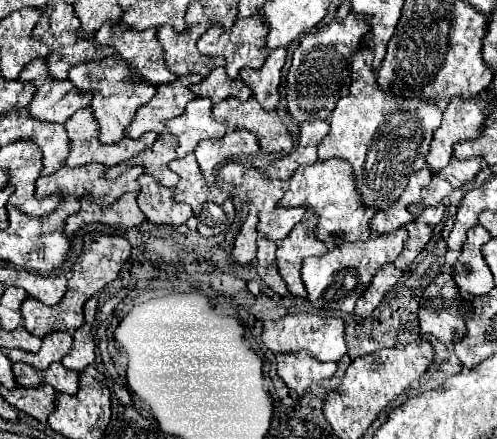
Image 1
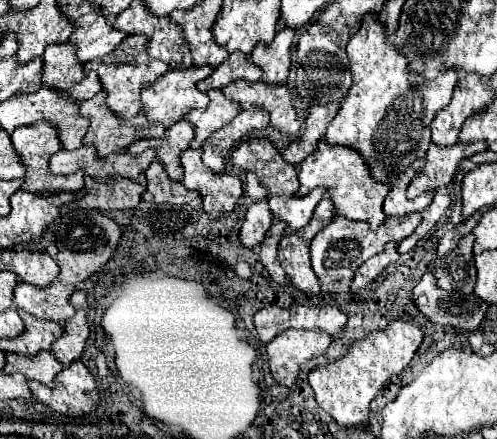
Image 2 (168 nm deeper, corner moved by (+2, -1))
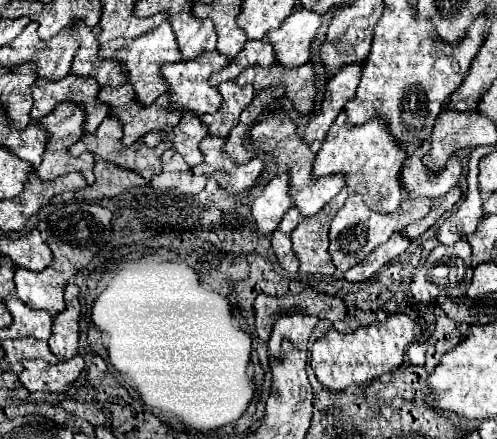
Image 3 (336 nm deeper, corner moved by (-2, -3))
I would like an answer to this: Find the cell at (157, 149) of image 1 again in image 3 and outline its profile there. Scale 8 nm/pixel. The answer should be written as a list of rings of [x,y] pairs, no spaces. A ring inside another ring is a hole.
[[[186,112],[184,118],[180,120],[180,124],[174,126],[166,134],[168,134],[168,138],[162,138],[162,140],[170,140],[174,144],[174,148],[184,156],[186,164],[196,166],[204,160],[204,154],[200,152],[198,144],[202,138],[208,136],[208,128],[202,124],[198,114]]]

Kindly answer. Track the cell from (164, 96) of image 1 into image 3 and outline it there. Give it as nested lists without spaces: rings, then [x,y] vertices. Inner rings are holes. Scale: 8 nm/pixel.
[[[212,50],[212,52],[204,52],[194,60],[186,60],[186,62],[174,62],[174,64],[164,64],[162,74],[164,80],[168,80],[168,94],[172,98],[172,108],[176,110],[184,110],[184,112],[196,112],[196,114],[206,114],[206,112],[216,112],[220,108],[222,96],[220,92],[210,86],[208,78],[212,72],[224,68],[230,62],[228,56]]]

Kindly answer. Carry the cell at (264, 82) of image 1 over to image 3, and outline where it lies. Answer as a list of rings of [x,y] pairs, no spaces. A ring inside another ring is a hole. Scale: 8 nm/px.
[[[300,8],[278,28],[268,32],[266,40],[276,48],[278,64],[296,68],[310,60],[312,40],[322,26],[322,14]]]

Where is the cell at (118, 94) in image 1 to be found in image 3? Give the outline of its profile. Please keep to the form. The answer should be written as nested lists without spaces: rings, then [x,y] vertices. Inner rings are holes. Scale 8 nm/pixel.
[[[166,18],[160,26],[156,26],[152,32],[148,32],[144,36],[138,36],[132,40],[124,40],[124,38],[110,40],[110,44],[104,44],[100,48],[100,56],[106,60],[118,60],[128,68],[130,84],[134,84],[136,96],[142,104],[152,104],[160,94],[164,94],[168,90],[168,84],[162,76],[162,66],[166,62],[180,62],[182,60],[176,36],[172,32],[170,18]]]

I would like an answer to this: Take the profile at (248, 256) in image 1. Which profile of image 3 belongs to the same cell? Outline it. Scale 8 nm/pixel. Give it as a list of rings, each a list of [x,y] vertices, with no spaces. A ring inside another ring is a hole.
[[[280,172],[276,174],[262,190],[262,194],[252,202],[252,216],[258,224],[258,232],[260,234],[268,234],[272,232],[284,212],[292,206],[292,198],[290,198],[290,182],[288,182],[288,172]]]

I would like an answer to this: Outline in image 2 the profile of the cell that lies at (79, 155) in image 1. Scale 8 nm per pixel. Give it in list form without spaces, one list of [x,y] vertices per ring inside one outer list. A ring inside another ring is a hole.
[[[104,92],[96,94],[88,102],[80,104],[80,116],[90,120],[88,132],[84,136],[84,146],[96,148],[98,158],[104,158],[114,152],[122,152],[132,142],[142,138],[160,138],[164,136],[164,126],[150,124],[148,128],[140,128],[140,122],[120,122],[106,106]]]

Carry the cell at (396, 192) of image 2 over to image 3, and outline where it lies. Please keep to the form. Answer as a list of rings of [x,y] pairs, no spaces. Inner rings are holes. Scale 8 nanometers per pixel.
[[[418,148],[402,168],[402,184],[406,188],[408,198],[412,196],[432,196],[440,198],[444,196],[452,186],[458,184],[458,178],[462,174],[462,160],[460,156],[452,156],[452,160],[446,162],[446,166],[438,172],[430,172],[422,164],[422,150]]]

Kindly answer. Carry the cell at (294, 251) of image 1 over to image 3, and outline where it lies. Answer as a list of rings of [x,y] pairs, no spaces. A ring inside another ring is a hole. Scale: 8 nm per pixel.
[[[342,192],[330,204],[326,204],[318,214],[302,218],[302,222],[292,232],[292,244],[300,260],[302,274],[332,276],[336,272],[336,266],[328,254],[328,226],[338,208],[342,206],[344,198],[346,192]]]

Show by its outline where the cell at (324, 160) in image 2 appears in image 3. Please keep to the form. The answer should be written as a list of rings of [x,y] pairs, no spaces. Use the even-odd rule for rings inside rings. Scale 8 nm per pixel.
[[[340,112],[334,124],[330,126],[326,140],[314,162],[314,176],[330,176],[342,172],[346,176],[348,188],[362,194],[366,204],[376,212],[394,212],[402,202],[402,184],[400,170],[406,160],[406,150],[392,136],[384,120],[374,118],[366,124],[348,124],[346,112]]]

